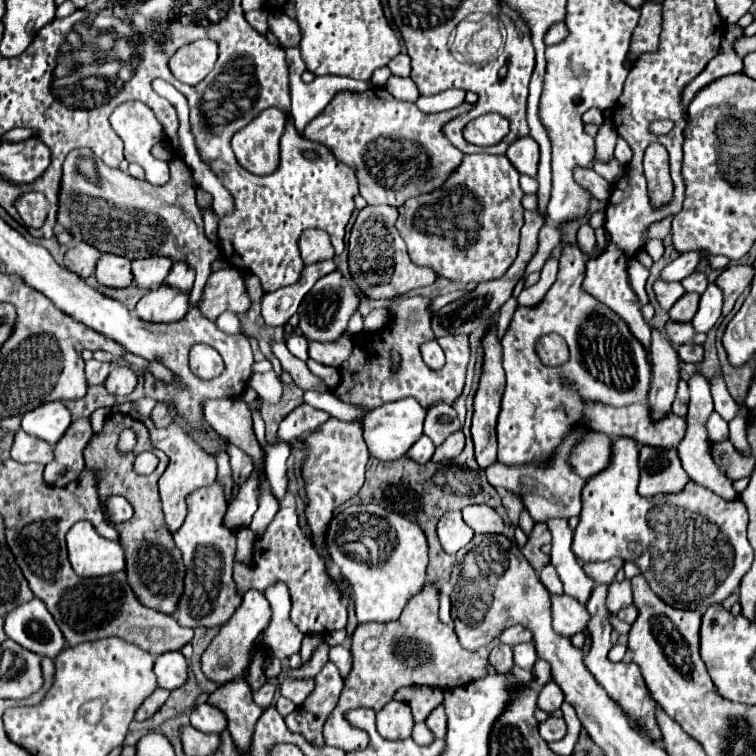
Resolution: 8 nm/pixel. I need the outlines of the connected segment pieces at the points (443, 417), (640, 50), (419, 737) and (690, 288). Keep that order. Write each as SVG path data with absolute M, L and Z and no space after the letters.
M437 404L435 408L427 410L427 418L425 418L425 436L431 438L431 442L435 446L439 446L449 434L457 432L461 428L457 412L453 410L453 406L447 404Z
M647 4L641 8L639 24L633 30L629 54L639 58L641 54L655 52L661 32L661 4Z
M421 722L421 724L415 724L411 738L413 738L417 744L429 744L429 742L433 740L431 732L425 728L425 724L423 724L423 722Z
M693 272L691 276L683 278L681 284L683 284L685 292L697 292L697 294L703 294L709 282L707 282L707 276L705 276L703 272Z

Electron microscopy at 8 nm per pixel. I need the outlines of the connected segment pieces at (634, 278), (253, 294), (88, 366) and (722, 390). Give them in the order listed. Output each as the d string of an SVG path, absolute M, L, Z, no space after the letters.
M629 260L627 264L627 276L629 276L629 284L633 288L633 292L637 294L639 302L641 304L647 304L647 292L645 292L645 282L647 282L647 276L649 276L649 270L639 264L637 260Z
M250 274L247 277L248 278L245 278L244 281L251 301L261 302L261 298L264 295L264 292L262 290L260 280L253 274Z
M97 360L85 362L85 378L87 378L89 386L103 384L105 378L109 376L109 372L111 372L111 366L107 362L97 362Z
M719 370L711 378L711 396L713 396L713 402L715 402L715 412L719 412L729 422L735 416L735 412L737 412L737 404L729 396Z

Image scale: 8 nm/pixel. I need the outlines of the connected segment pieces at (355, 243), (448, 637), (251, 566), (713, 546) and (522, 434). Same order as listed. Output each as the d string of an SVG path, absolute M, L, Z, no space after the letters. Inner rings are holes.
M367 206L359 212L351 236L349 236L349 272L355 284L361 288L363 296L371 300L389 300L403 296L411 290L429 286L435 282L435 272L431 268L417 266L409 260L407 248L395 230L397 208L391 206Z
M425 582L425 586L409 598L411 614L405 610L405 614L393 622L365 622L357 626L351 638L351 672L343 678L345 686L341 698L323 724L323 740L327 746L343 748L345 752L363 750L367 746L367 734L351 726L345 714L361 706L381 710L401 686L433 686L447 690L487 676L487 660L477 652L463 650L455 632L439 620L439 596L441 590ZM407 640L411 640L411 648Z
M283 498L279 512L275 514L273 522L267 526L265 534L259 536L253 542L253 554L249 562L235 562L233 564L233 580L237 586L237 594L243 596L249 590L259 590L265 594L265 590L277 582L287 584L289 594L291 594L291 622L303 632L303 634L329 634L333 630L341 630L347 624L347 606L343 604L343 594L339 592L337 582L329 576L327 564L323 556L313 548L313 542L303 534L299 528L297 520L297 510L295 510L295 500Z
M619 436L613 438L611 444L611 460L605 470L589 478L583 486L581 500L583 510L579 516L579 524L573 532L573 552L581 562L593 560L611 560L621 558L625 562L633 562L641 568L641 574L647 576L653 566L653 542L655 542L655 566L661 570L655 572L653 592L671 608L679 610L699 610L705 612L709 606L721 604L727 596L731 596L743 574L749 570L753 560L753 548L747 540L747 508L741 500L723 500L709 488L687 482L685 490L673 494L657 494L653 498L643 498L637 494L637 462L639 462L639 444L633 438Z
M565 248L559 260L559 274L547 300L539 308L517 306L515 316L501 338L503 370L507 386L497 420L499 462L523 464L541 462L563 436L581 422L583 402L599 400L611 406L645 404L651 380L651 364L645 346L631 334L625 320L581 290L585 256L577 248ZM557 332L565 338L571 358L559 368L543 366L535 344L541 336ZM561 380L569 380L563 384Z

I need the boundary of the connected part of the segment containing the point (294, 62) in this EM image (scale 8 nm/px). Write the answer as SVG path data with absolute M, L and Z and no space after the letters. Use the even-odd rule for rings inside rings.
M283 48L283 50L285 50L285 62L287 62L287 68L289 68L291 116L293 116L295 128L297 128L299 132L303 132L305 124L307 124L311 118L315 118L315 116L317 116L317 114L331 102L331 98L338 92L348 90L350 92L361 93L373 87L370 80L361 81L336 75L316 76L313 82L305 84L305 82L301 80L301 74L303 74L303 60L301 60L301 54L299 54L299 48Z

